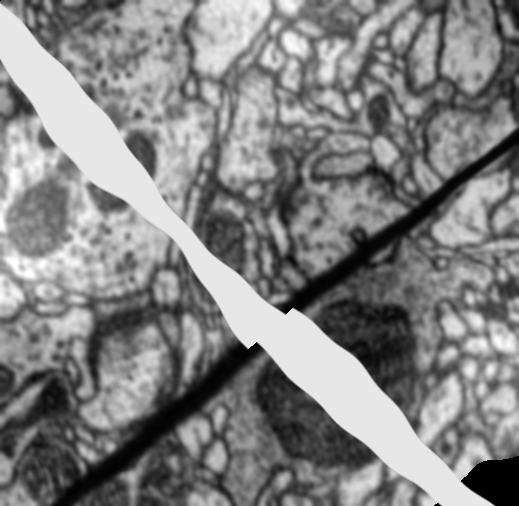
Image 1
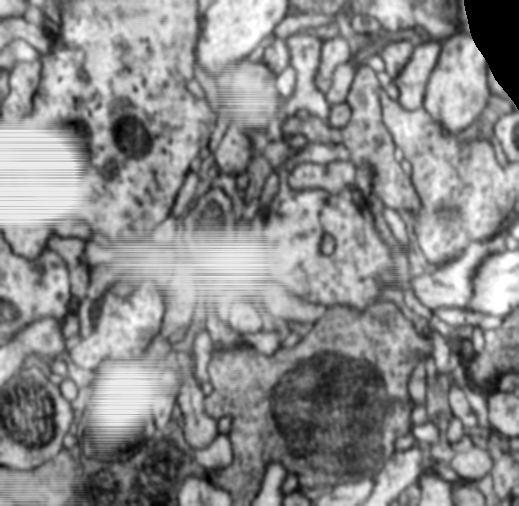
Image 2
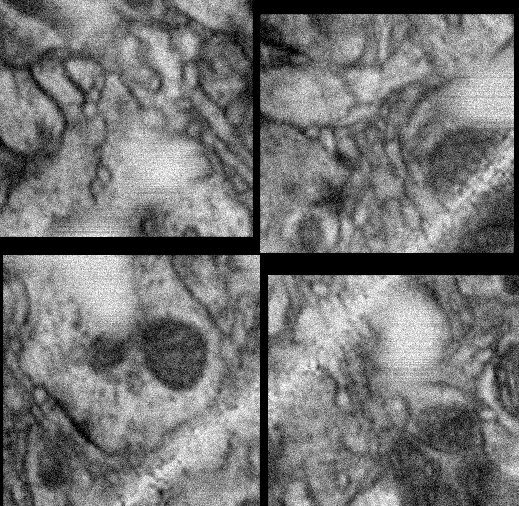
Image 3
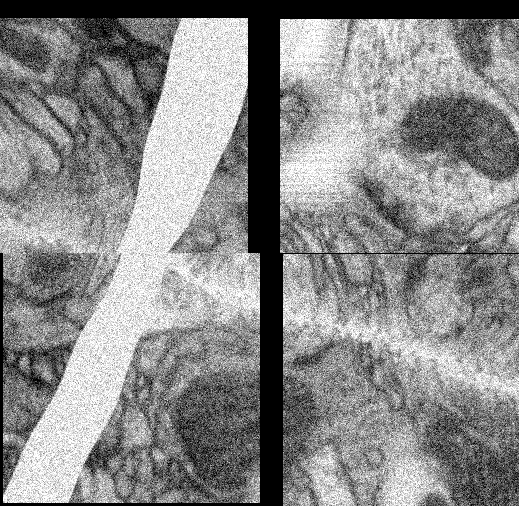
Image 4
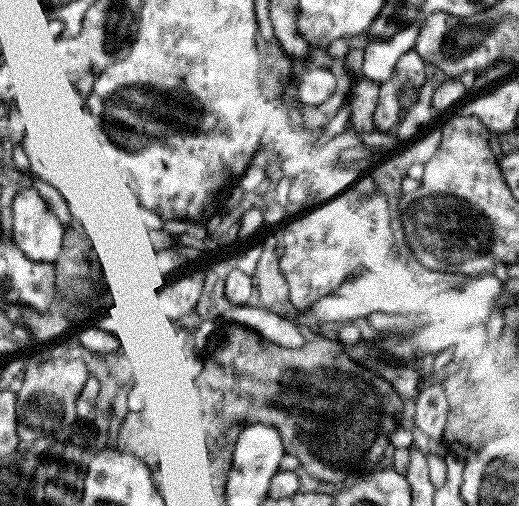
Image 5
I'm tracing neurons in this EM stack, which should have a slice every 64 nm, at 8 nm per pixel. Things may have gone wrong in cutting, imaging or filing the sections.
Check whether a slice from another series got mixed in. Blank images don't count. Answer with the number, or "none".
none

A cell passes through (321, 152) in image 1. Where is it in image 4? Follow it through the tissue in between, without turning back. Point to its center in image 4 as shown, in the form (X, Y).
(242, 273)

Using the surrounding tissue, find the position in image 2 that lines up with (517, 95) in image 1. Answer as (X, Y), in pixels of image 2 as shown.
(501, 140)

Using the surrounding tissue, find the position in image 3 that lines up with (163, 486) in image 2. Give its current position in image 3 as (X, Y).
(410, 483)

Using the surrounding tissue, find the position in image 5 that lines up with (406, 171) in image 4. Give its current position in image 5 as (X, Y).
(211, 159)

